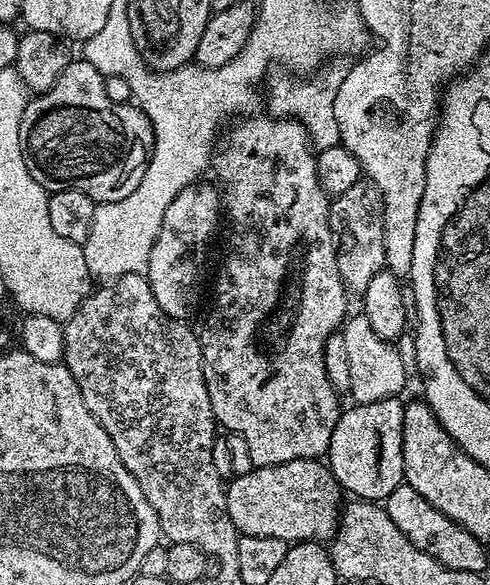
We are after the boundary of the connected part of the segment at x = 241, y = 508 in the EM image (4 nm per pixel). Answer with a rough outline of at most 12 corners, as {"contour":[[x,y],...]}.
{"contour":[[315,458],[235,475],[242,536],[334,538],[344,497]]}

